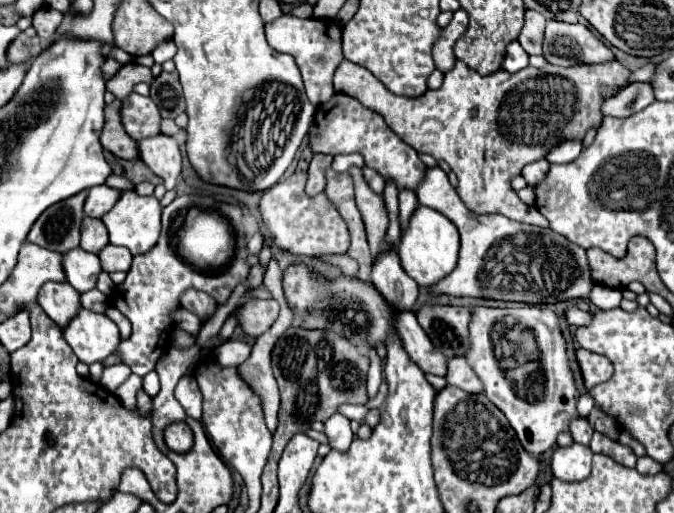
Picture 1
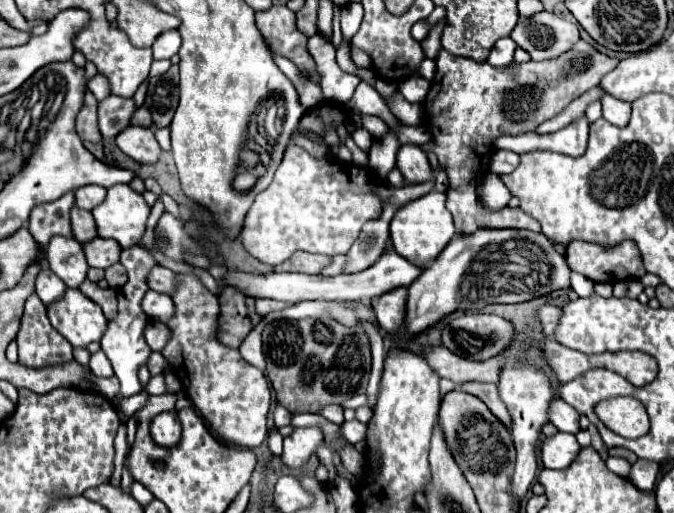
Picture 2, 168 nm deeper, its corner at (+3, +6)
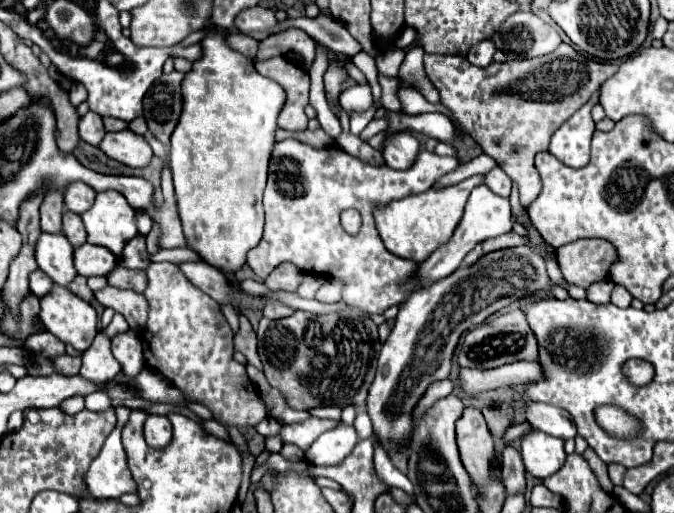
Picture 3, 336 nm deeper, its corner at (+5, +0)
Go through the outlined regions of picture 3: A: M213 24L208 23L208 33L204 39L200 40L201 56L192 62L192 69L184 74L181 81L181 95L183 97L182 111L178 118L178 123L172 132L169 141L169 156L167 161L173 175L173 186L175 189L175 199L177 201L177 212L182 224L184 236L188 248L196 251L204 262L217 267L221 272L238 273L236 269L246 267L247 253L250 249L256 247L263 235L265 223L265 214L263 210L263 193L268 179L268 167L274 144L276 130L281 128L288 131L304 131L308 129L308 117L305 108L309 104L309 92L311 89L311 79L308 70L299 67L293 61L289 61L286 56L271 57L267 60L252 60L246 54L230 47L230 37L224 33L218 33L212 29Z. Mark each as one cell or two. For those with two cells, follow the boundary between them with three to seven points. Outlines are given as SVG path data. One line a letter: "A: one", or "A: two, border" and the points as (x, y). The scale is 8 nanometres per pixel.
A: two, border (255, 60), (255, 67), (274, 80), (285, 92), (285, 102), (277, 119), (279, 127)

